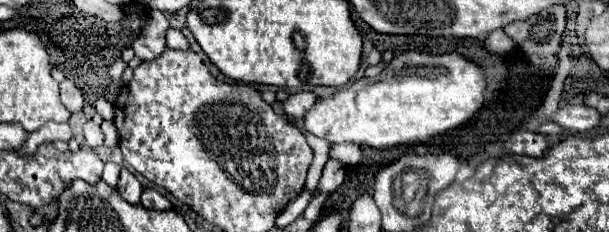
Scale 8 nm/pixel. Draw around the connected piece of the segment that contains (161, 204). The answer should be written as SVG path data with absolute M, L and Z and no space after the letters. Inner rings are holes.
M146 188L144 192L142 192L142 202L140 202L144 208L148 208L148 210L158 210L158 212L162 212L162 210L172 210L172 204L170 204L170 200L166 200L162 194L158 194L156 190L152 190L152 188Z

